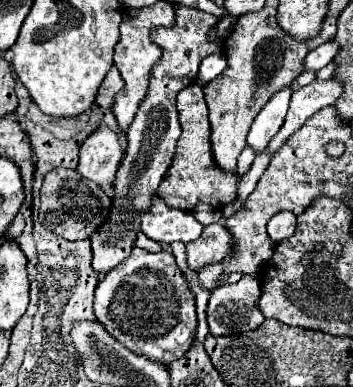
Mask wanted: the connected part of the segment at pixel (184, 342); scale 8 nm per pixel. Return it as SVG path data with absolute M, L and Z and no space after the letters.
M133 247L131 255L99 281L93 309L97 321L111 337L155 363L181 359L195 339L195 295L169 251L149 253Z

